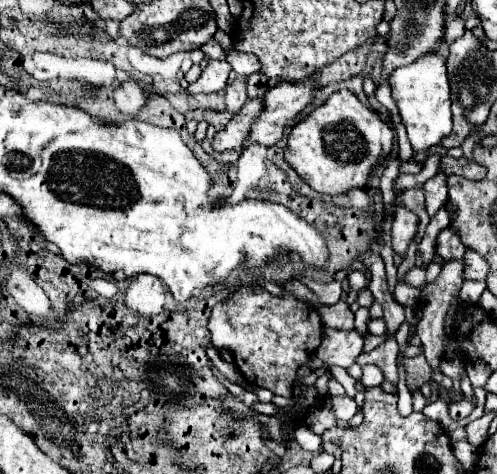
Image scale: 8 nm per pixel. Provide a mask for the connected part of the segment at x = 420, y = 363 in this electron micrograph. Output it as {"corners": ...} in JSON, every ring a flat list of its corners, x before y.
{"corners":[[418,354,414,358,402,358,402,364,406,368,410,388,418,388,430,380,430,366,428,366,424,354]]}

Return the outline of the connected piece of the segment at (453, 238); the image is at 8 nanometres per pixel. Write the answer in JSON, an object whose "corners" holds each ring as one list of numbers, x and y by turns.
{"corners":[[444,228,444,232,438,236,438,254,444,258,444,262,462,260,464,252,466,246,460,242,460,236,452,228]]}

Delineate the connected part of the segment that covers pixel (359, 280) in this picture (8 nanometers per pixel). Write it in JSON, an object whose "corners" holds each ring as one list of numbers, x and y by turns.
{"corners":[[350,272,348,274,348,280,350,280,350,294,348,294,348,304,352,304,356,301,356,296,362,288,368,286,370,282,370,274,368,272]]}

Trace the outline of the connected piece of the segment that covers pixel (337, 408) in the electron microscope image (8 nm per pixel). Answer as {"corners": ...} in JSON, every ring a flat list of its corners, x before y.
{"corners":[[342,396,342,398,332,398,332,412,336,414,336,418,338,420,344,420,344,422,348,422,354,414,356,414,356,402,352,400,352,398,348,398,348,396]]}

